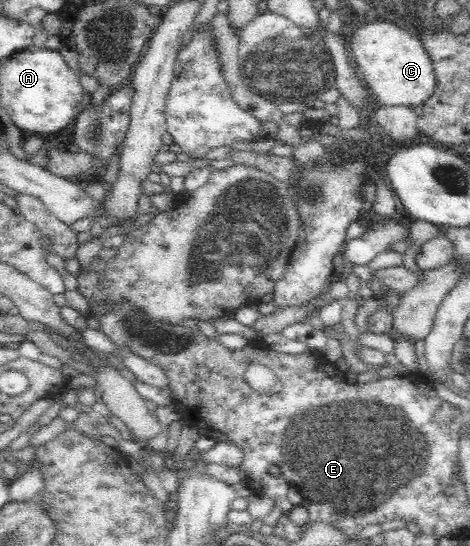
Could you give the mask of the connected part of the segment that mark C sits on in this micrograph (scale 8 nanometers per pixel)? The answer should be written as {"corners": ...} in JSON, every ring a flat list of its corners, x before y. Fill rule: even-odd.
{"corners":[[392,20,363,24,353,32,350,41,353,60,363,74,363,81,379,105,409,106,424,104,434,93,437,79,430,55,420,37,411,34]]}

